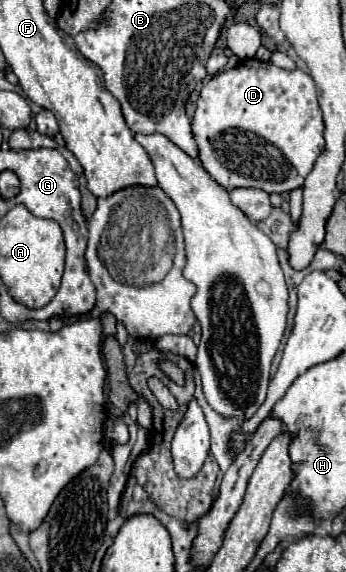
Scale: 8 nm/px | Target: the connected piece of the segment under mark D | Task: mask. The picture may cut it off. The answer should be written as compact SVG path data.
M241 62L233 70L215 74L203 88L193 116L193 136L199 146L199 162L223 188L233 190L239 186L261 188L265 192L291 192L303 186L305 176L311 172L317 156L321 154L323 118L317 104L317 88L309 74L303 70L283 70L271 62Z

